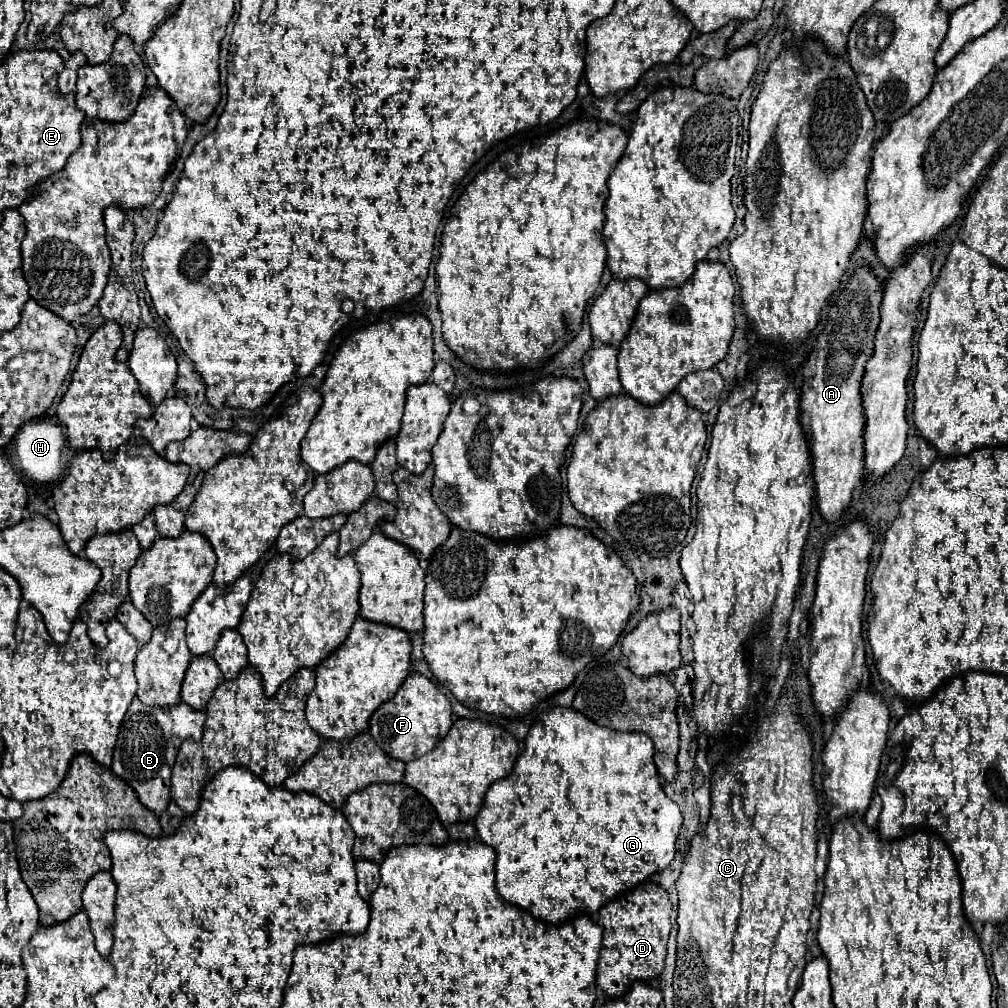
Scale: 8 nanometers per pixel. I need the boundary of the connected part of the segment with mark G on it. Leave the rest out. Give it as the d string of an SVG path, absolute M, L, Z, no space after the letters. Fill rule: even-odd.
M559 706L549 708L537 716L533 728L529 730L529 734L525 738L525 750L519 754L519 758L513 766L513 772L507 778L497 780L489 788L483 808L479 810L479 814L473 820L479 840L483 844L495 848L495 852L497 852L497 866L495 866L497 868L497 878L495 878L497 892L513 906L523 908L525 912L533 914L537 920L545 920L551 924L569 922L575 916L579 916L581 912L591 916L599 908L603 908L603 904L615 900L615 896L621 896L623 892L629 892L637 884L645 882L649 876L663 872L675 856L675 842L679 836L681 822L683 822L683 818L681 818L679 806L673 800L669 800L663 792L659 772L653 764L653 744L651 744L649 736L631 734L631 732L609 732L607 728L597 728L595 724L591 724L591 720L587 720L585 716L579 716L579 712L575 712L573 708L559 708Z

